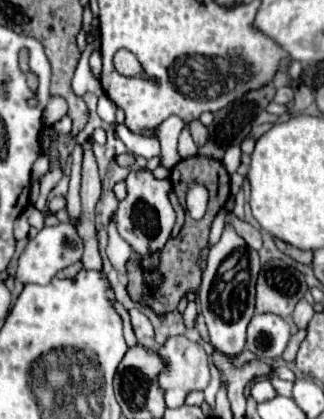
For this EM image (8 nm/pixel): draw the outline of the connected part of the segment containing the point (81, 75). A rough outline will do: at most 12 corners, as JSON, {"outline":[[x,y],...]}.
{"outline":[[96,40],[86,45],[74,72],[71,86],[78,96],[104,93],[89,66],[91,53],[100,49]]}

